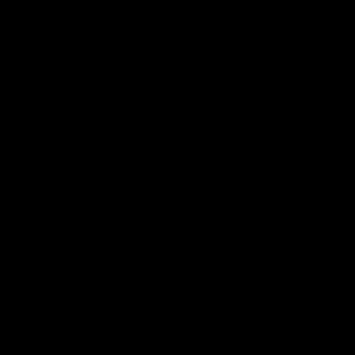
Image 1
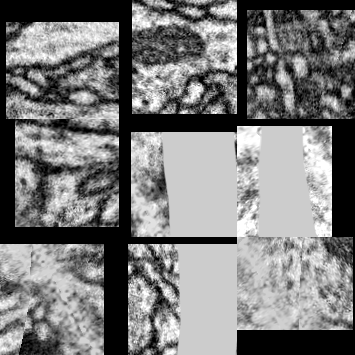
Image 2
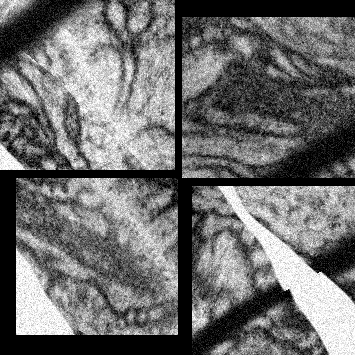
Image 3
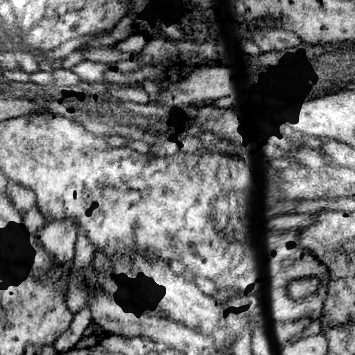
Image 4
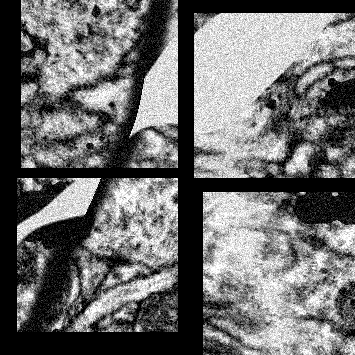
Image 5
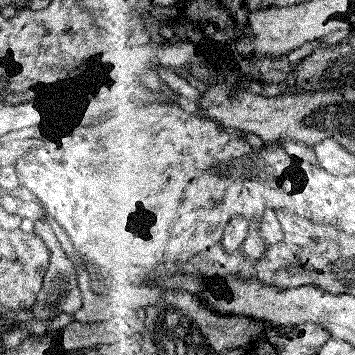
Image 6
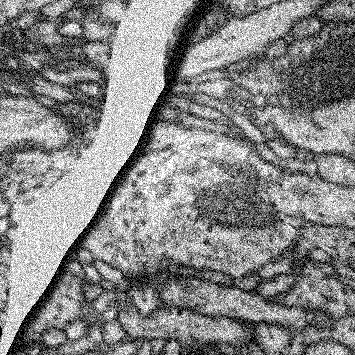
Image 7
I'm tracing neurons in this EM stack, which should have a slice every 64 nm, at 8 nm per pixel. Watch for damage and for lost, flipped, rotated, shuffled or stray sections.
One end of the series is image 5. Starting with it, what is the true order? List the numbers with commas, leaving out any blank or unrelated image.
5, 6, 2, 7, 4, 3

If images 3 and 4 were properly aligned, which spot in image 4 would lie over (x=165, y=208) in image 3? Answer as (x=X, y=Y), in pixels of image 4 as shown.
(x=173, y=75)

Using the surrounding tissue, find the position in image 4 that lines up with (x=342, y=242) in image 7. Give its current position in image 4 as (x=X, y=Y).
(x=347, y=224)

